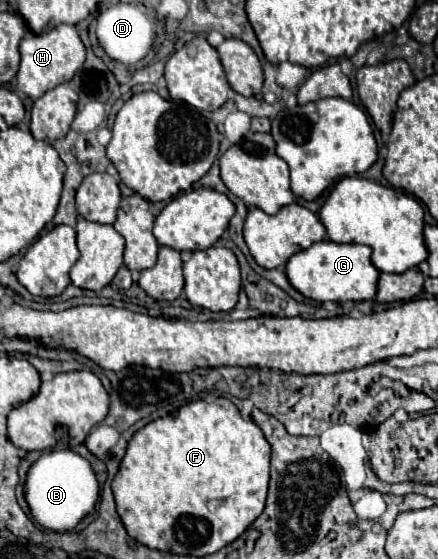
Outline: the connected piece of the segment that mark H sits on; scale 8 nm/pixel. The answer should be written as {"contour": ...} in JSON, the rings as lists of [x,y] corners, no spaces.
{"contour":[[[61,24],[45,34],[27,34],[19,44],[21,54],[21,66],[17,72],[17,88],[31,96],[33,100],[51,90],[53,86],[59,86],[61,82],[69,82],[73,74],[83,66],[85,62],[85,46],[75,30],[75,26]]]}

